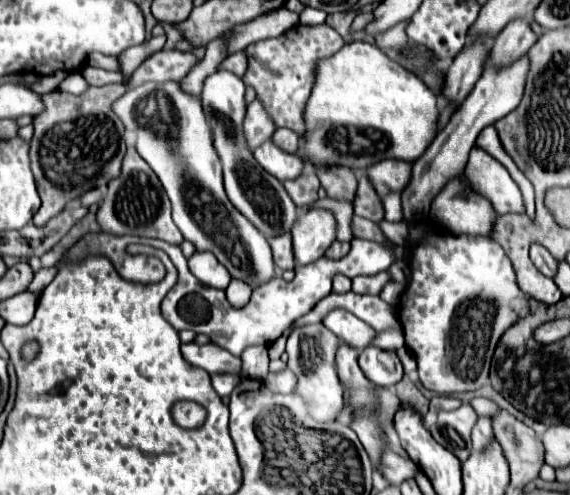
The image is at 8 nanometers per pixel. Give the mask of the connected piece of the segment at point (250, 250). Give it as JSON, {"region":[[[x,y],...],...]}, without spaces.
{"region":[[[149,82],[141,88],[127,90],[117,104],[113,104],[113,110],[117,116],[121,116],[121,122],[129,132],[135,132],[137,136],[137,152],[139,156],[153,168],[153,172],[159,176],[171,204],[173,204],[173,222],[181,230],[183,238],[189,240],[197,252],[211,252],[227,268],[231,278],[243,280],[249,286],[261,286],[277,276],[277,268],[273,264],[271,248],[267,244],[267,238],[229,202],[223,190],[223,174],[221,174],[221,162],[213,148],[211,128],[205,120],[203,108],[199,104],[199,98],[185,94],[177,82],[165,82],[161,86]]]}

